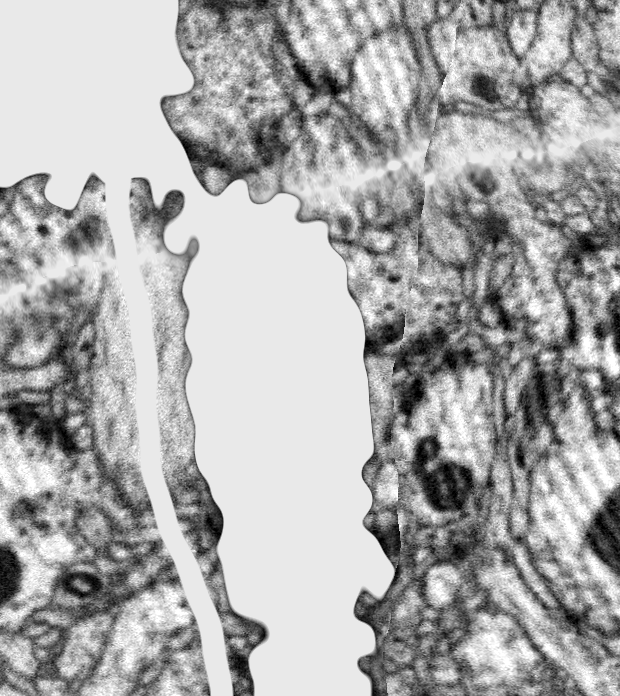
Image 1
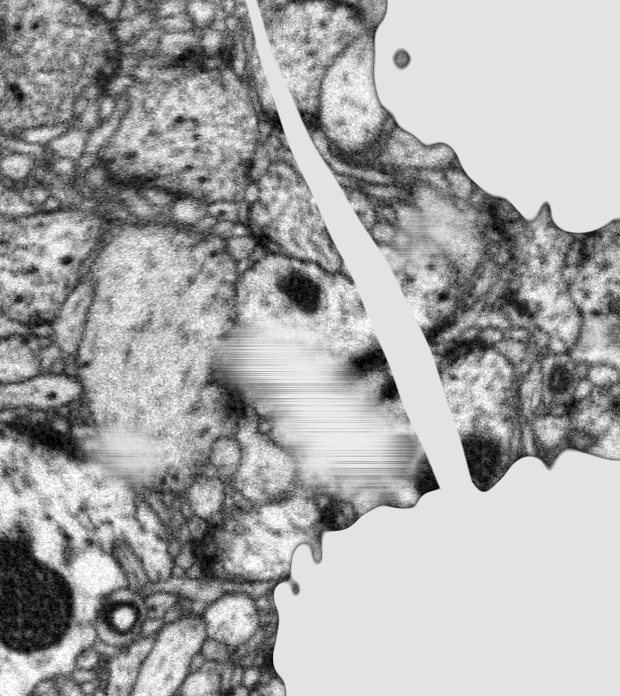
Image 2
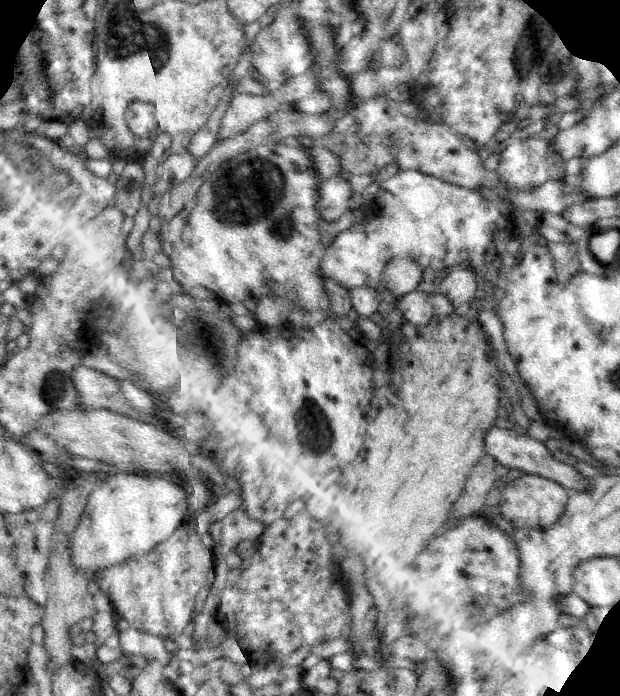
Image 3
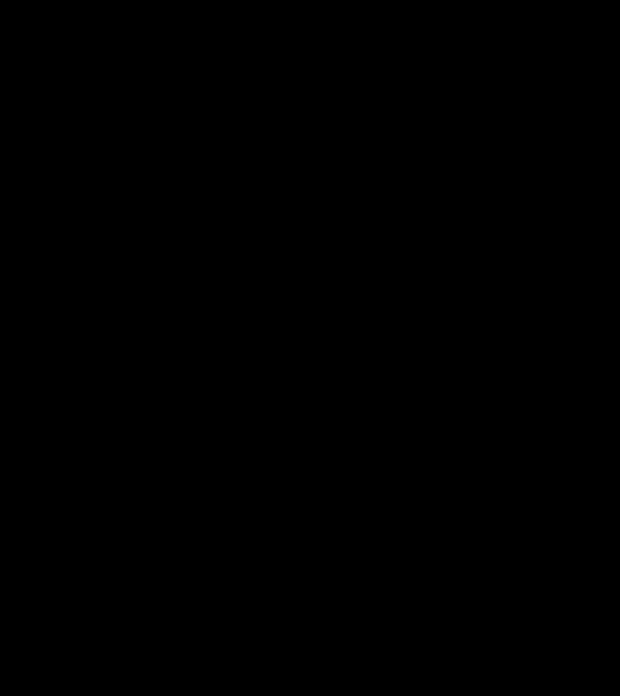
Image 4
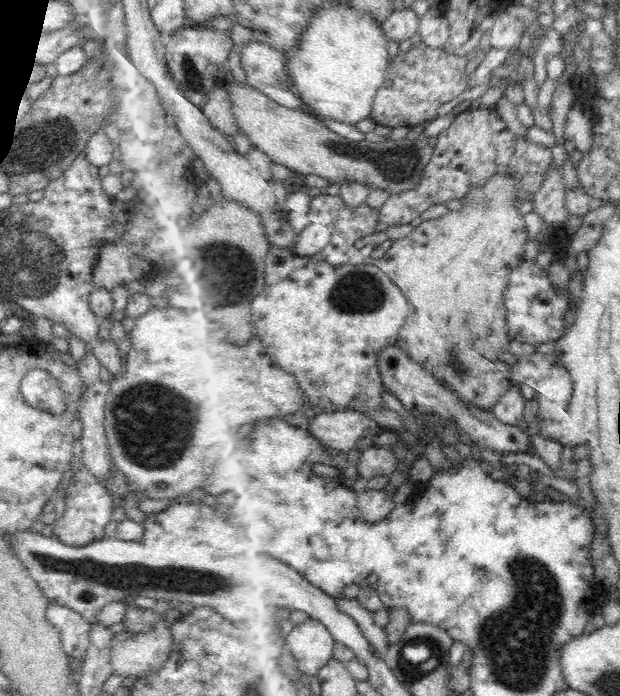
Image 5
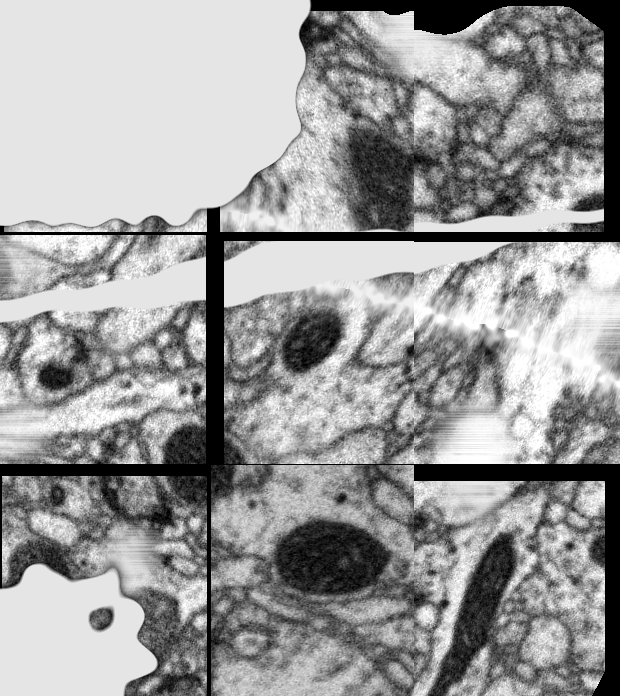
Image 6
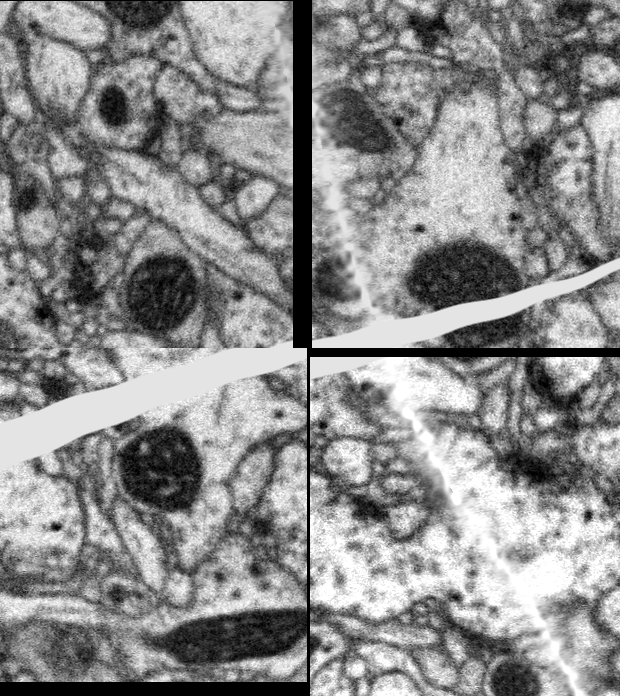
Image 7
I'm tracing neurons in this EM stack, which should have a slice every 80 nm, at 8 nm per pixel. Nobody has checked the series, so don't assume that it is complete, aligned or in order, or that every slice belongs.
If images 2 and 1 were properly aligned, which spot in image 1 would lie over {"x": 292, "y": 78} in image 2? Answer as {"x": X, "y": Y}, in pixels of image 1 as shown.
{"x": 329, "y": 39}

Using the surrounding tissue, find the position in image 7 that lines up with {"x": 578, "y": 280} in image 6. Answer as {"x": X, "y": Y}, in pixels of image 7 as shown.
{"x": 522, "y": 558}

